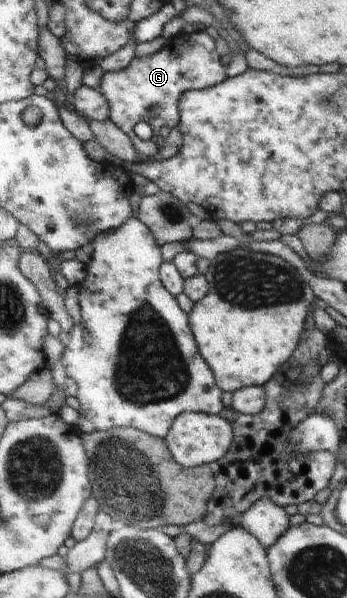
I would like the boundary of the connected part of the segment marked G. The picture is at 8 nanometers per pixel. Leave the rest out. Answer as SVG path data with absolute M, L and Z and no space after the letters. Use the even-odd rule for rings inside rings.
M205 30L191 34L181 32L169 39L156 53L135 56L125 68L103 72L99 90L110 107L108 118L127 134L141 157L153 157L159 149L156 144L159 129L163 125L172 128L179 123L179 98L189 90L204 90L220 84L226 78L226 67L220 58L214 40ZM155 105L159 105L161 111L151 116L149 107ZM140 121L146 121L152 127L153 135L149 140L141 140L133 131Z

